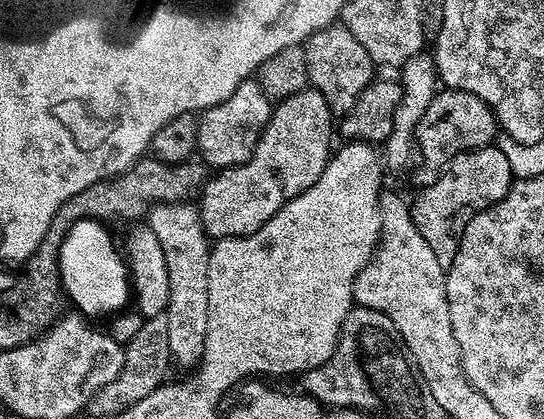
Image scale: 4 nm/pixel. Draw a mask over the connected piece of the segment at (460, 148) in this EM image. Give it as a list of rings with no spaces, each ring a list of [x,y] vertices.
[[[448,87],[436,91],[435,100],[425,110],[417,129],[417,148],[421,159],[418,161],[419,169],[418,164],[414,169],[416,182],[419,186],[432,184],[440,172],[451,163],[453,156],[473,148],[486,148],[496,136],[495,111],[481,98],[477,98],[477,94]]]

